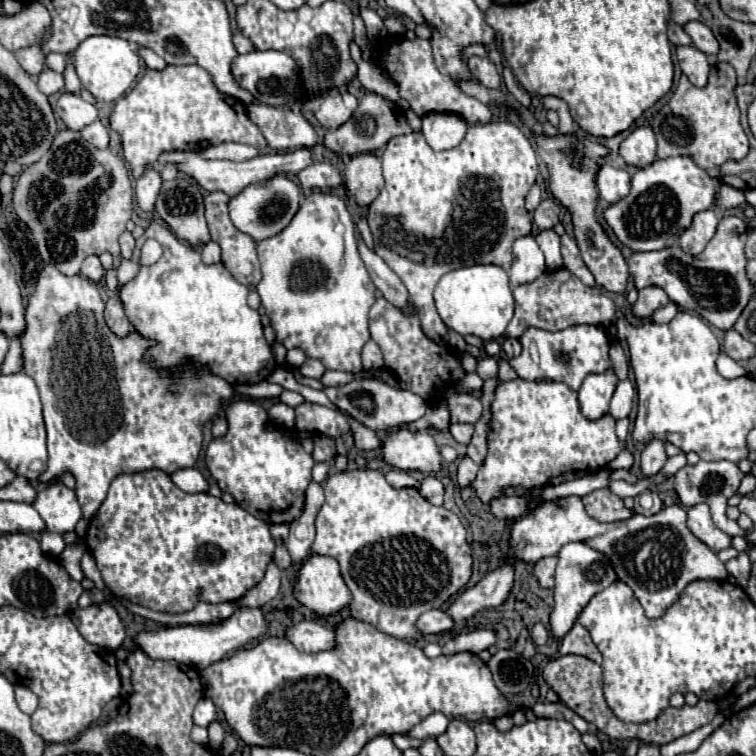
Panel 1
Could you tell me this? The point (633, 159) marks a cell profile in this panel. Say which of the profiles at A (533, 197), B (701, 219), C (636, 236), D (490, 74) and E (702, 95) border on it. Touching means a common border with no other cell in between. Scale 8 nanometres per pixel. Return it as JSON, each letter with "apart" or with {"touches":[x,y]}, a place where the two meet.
{"A":"apart","B":"apart","C":{"touches":[645,165]},"D":"apart","E":{"touches":[655,139]}}

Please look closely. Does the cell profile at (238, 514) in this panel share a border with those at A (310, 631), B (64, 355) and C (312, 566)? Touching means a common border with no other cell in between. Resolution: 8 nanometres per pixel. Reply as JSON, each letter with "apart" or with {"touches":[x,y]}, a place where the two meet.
{"A":"apart","B":{"touches":[125,473]},"C":"apart"}

